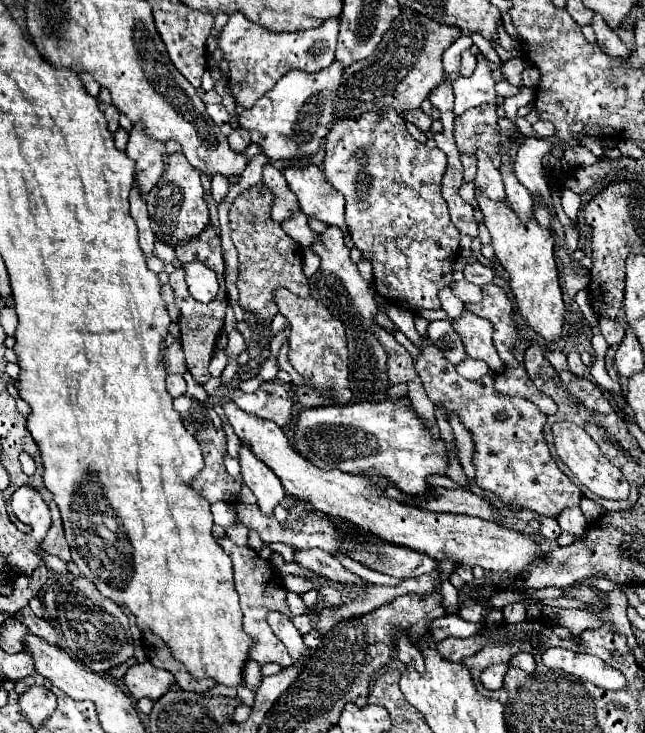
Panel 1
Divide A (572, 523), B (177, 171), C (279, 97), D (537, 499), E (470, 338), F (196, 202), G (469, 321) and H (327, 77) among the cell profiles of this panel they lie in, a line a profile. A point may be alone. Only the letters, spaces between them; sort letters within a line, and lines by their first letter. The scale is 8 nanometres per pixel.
A
B F
C H
D
E G

